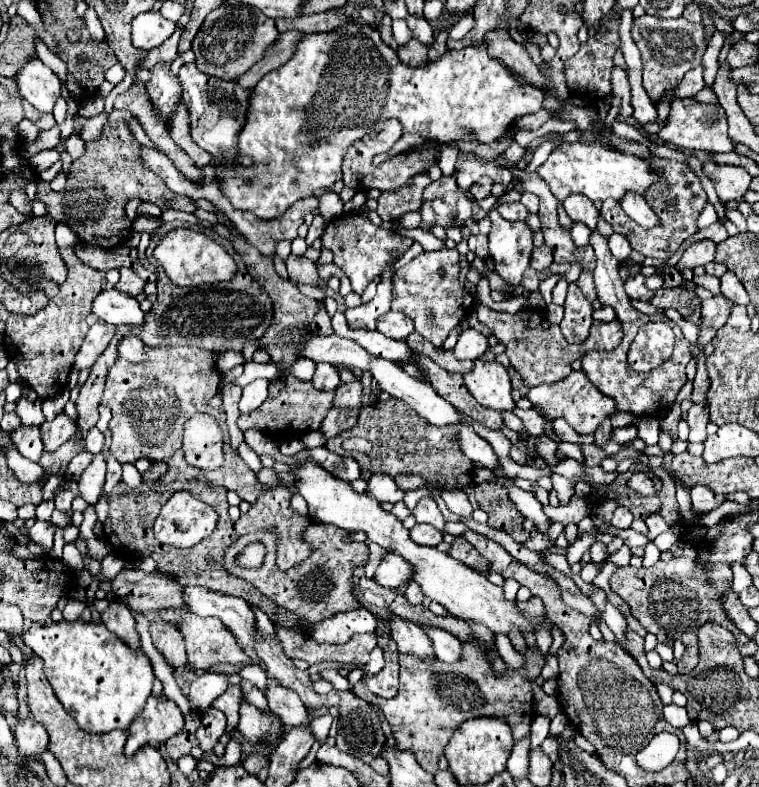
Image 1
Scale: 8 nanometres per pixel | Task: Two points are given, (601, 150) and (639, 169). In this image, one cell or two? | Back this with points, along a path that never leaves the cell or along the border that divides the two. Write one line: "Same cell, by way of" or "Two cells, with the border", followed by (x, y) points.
Same cell, by way of (618, 166)

